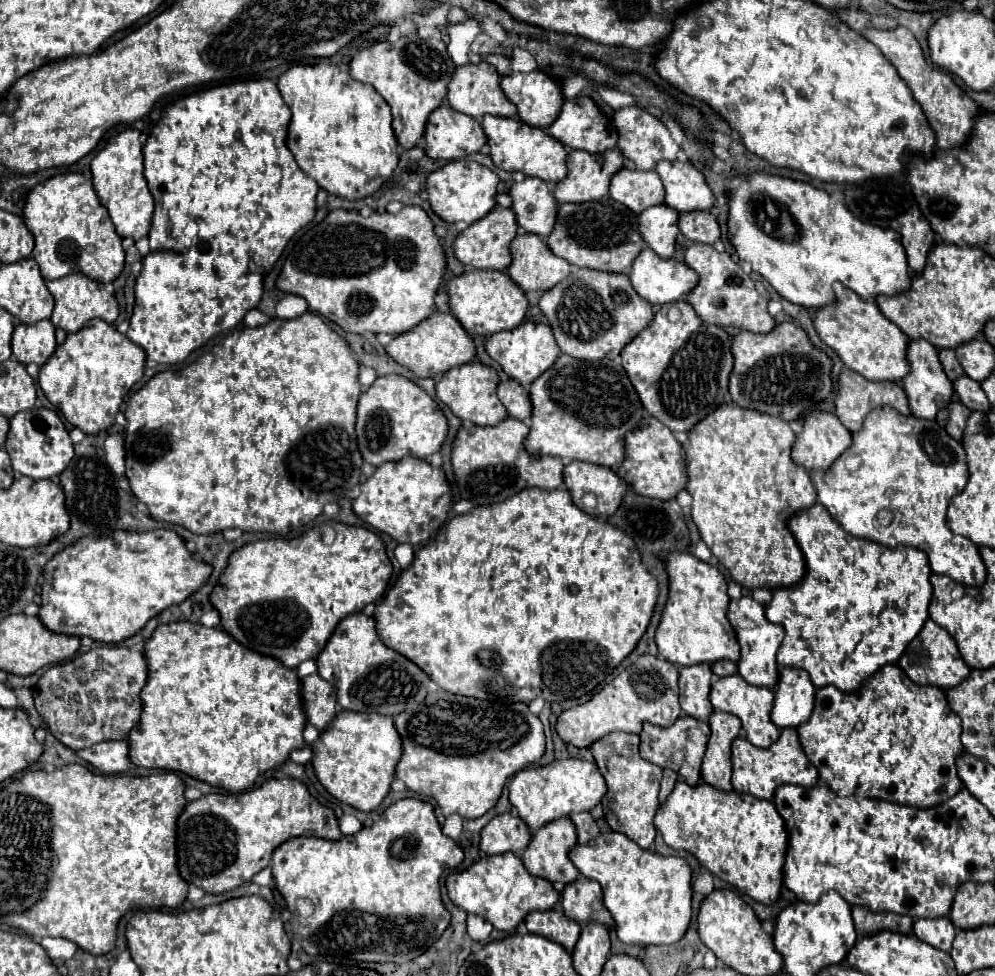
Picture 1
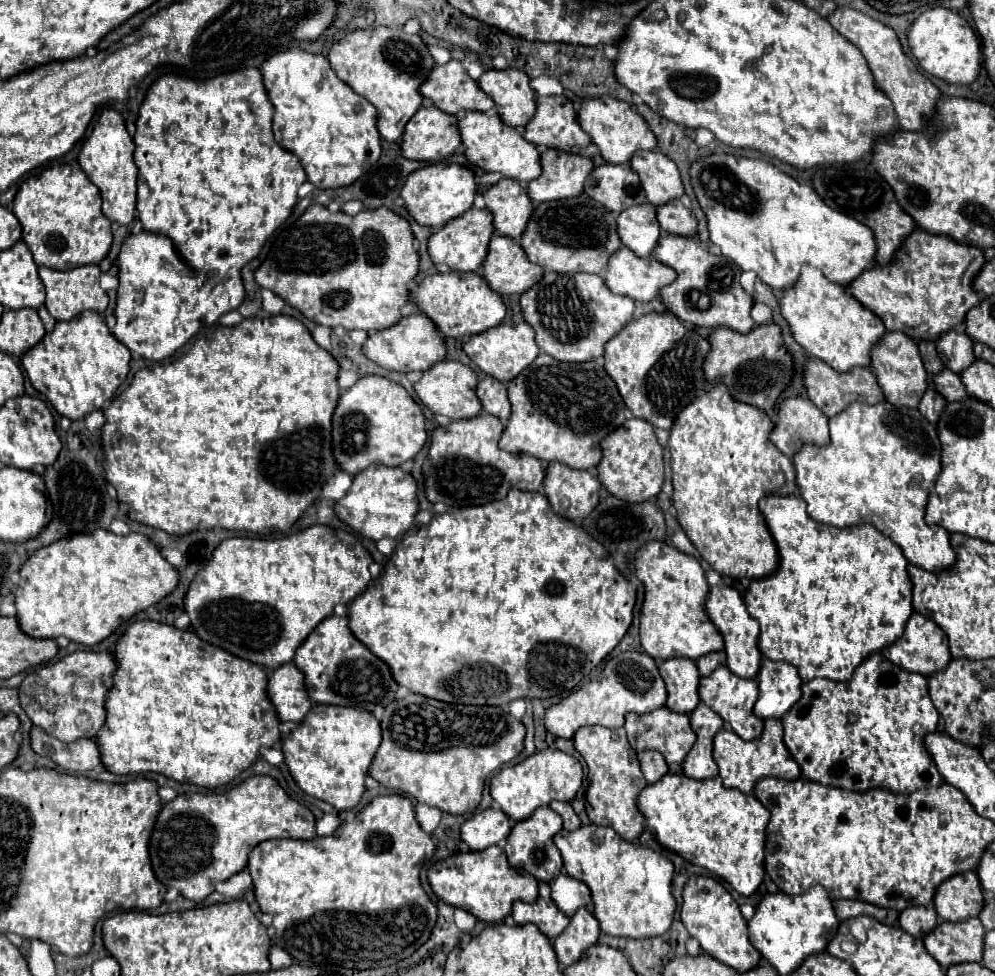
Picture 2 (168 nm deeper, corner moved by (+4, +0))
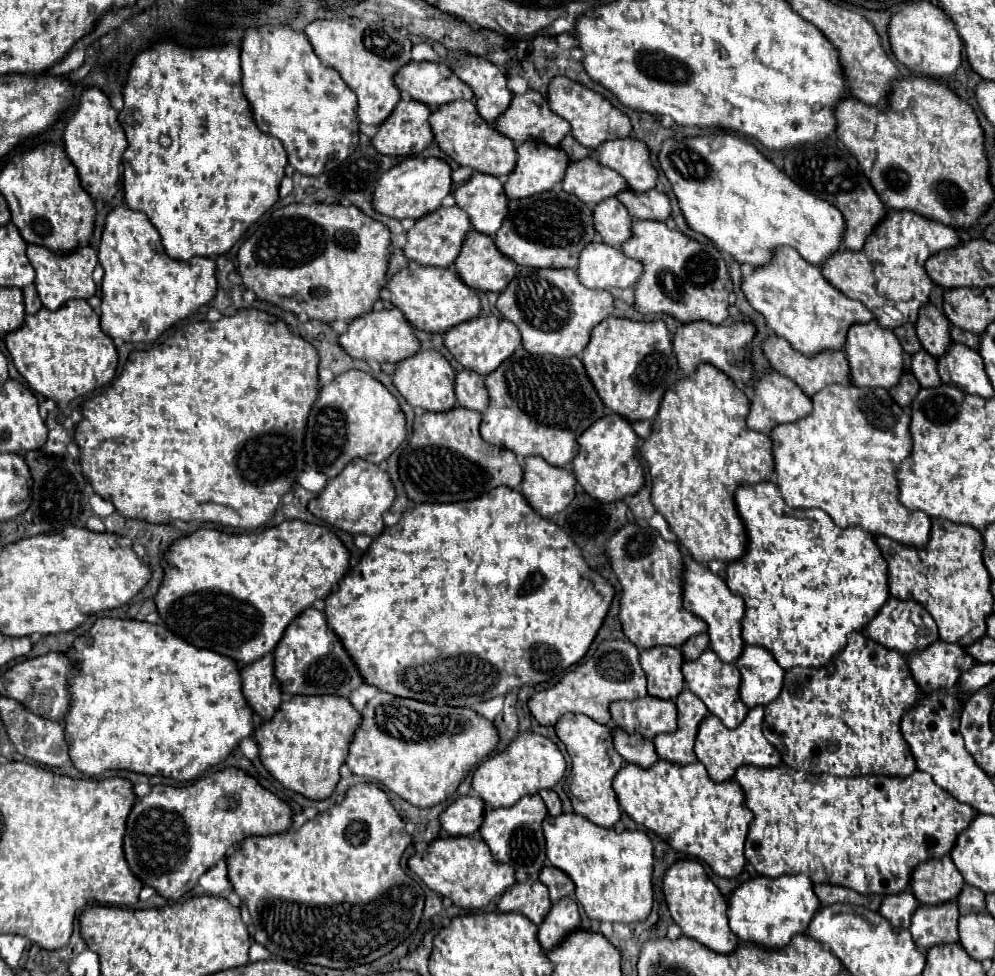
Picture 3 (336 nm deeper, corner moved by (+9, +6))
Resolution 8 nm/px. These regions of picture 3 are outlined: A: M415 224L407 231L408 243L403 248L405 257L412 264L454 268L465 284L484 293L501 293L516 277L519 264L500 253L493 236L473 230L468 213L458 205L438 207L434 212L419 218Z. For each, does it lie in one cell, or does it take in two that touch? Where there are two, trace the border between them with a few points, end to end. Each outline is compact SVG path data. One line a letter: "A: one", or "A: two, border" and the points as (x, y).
A: two, border (472, 230), (463, 240), (454, 267)

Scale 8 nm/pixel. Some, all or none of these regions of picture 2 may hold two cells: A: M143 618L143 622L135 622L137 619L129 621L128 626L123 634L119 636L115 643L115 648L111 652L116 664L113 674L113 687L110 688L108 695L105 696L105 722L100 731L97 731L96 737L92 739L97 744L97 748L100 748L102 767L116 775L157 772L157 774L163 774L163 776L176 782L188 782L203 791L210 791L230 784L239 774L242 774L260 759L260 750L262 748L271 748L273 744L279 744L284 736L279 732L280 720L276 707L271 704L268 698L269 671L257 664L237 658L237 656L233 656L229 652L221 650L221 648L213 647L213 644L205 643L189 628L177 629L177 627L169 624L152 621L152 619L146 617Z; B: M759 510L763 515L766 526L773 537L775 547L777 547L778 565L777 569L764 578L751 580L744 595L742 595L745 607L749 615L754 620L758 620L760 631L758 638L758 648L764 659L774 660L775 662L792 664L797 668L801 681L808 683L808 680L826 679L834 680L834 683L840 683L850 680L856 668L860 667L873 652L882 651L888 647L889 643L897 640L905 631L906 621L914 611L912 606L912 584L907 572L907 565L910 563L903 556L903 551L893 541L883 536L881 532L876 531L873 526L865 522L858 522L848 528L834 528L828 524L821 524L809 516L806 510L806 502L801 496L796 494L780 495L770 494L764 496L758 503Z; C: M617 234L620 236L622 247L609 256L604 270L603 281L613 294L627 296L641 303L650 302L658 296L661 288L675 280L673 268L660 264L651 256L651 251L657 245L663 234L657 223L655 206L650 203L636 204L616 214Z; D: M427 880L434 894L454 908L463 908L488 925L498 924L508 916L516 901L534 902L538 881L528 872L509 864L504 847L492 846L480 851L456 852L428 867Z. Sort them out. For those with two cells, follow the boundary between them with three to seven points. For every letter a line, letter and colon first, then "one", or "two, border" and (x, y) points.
A: one
B: one
C: two, border (622, 246), (628, 247), (640, 257), (650, 256)
D: one

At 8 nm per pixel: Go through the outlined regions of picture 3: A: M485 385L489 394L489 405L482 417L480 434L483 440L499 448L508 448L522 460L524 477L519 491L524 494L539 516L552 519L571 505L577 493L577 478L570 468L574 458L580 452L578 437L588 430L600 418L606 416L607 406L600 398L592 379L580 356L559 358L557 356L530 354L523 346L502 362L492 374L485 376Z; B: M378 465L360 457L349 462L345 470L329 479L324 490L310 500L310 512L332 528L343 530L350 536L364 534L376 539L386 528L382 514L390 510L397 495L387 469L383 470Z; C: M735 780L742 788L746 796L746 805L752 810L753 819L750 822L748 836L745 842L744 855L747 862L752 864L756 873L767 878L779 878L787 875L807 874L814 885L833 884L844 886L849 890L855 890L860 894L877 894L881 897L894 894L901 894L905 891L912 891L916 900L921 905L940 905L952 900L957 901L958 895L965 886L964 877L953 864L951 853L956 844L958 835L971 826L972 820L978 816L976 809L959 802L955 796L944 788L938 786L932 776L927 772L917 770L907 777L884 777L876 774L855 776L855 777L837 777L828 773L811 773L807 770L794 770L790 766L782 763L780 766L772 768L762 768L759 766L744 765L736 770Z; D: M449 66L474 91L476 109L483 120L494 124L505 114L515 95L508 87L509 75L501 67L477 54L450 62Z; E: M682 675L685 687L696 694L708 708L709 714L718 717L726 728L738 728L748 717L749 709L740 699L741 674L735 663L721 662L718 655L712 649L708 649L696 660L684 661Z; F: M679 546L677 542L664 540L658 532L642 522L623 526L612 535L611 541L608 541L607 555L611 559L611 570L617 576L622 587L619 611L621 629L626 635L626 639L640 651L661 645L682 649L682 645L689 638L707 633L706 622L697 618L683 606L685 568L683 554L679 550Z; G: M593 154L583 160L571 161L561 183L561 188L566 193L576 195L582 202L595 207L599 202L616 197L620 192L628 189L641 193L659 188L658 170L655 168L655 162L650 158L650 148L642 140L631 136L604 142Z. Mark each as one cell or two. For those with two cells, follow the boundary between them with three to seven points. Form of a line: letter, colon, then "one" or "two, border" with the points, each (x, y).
A: two, border (522, 460), (528, 455), (540, 455), (553, 465), (569, 468)
B: one
C: two, border (950, 855), (946, 854), (922, 861), (911, 872), (910, 889)
D: one
E: one
F: one
G: two, border (595, 155), (601, 163), (617, 171), (630, 188)

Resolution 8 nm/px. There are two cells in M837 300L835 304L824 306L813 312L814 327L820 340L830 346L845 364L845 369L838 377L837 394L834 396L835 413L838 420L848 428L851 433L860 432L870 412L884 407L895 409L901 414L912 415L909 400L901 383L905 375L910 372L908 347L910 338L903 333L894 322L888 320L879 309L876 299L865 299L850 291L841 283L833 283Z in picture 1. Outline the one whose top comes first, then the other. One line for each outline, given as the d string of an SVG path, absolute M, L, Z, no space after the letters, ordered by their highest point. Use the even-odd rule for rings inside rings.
M838 282L833 283L833 288L837 295L835 304L813 312L813 323L820 340L839 355L846 369L854 370L873 382L901 384L910 372L910 338L884 316L876 299L861 298Z
M844 369L838 377L837 394L834 396L835 413L838 420L848 428L851 433L860 432L870 412L884 407L895 409L901 414L912 415L909 400L906 396L905 389L900 383L895 382L873 382L868 380L854 370Z

